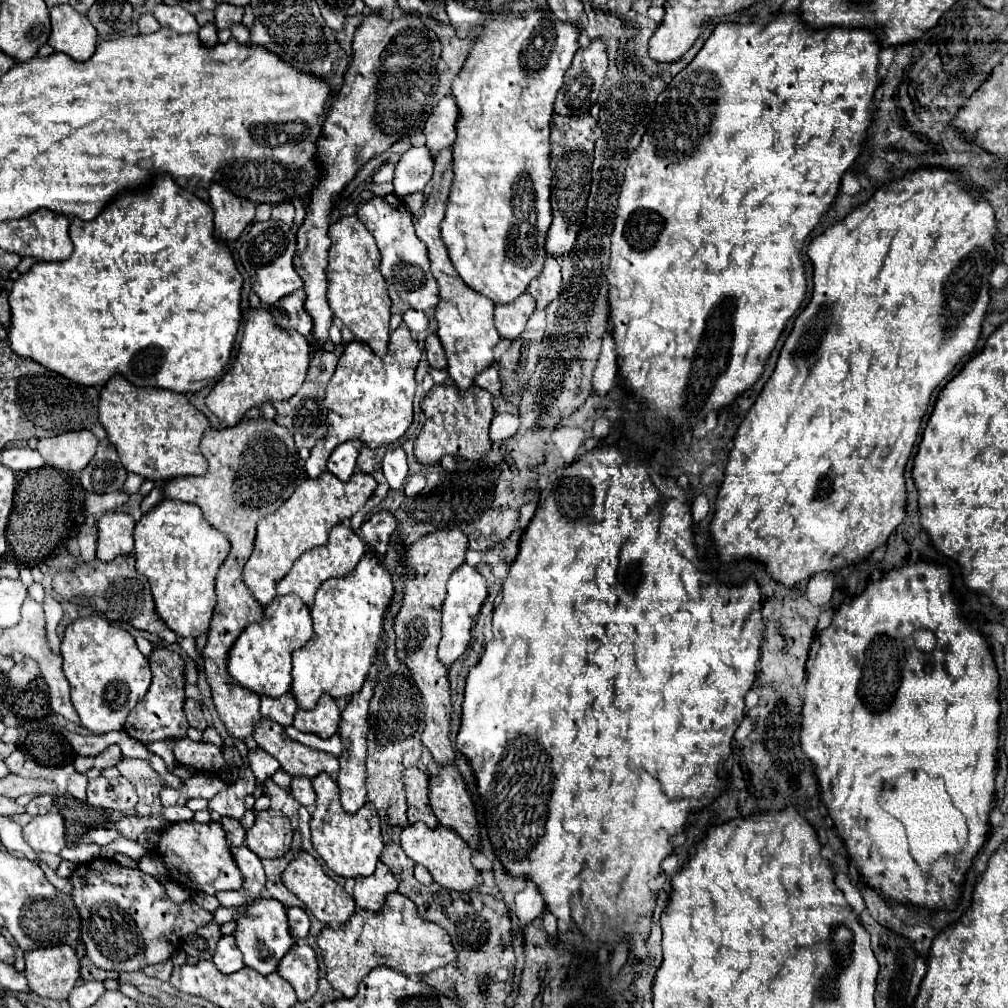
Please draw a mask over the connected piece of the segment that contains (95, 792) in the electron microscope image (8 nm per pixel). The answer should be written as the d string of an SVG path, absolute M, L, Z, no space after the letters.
M118 776L118 778L96 778L90 780L88 784L88 804L90 806L98 806L98 808L108 808L108 810L132 810L136 806L136 790L134 786Z

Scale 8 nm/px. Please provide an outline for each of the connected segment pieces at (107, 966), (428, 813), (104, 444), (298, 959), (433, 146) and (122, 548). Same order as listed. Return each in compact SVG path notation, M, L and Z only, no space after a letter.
M94 858L86 864L76 866L74 872L70 874L70 882L72 882L72 898L82 920L82 940L86 944L86 956L100 970L132 972L132 970L142 970L144 966L150 964L164 962L174 952L180 950L184 936L212 922L212 914L196 906L192 900L184 902L182 906L174 904L166 896L164 886L154 876L140 872L138 868L124 868L108 858Z
M406 768L402 772L402 782L406 790L406 804L408 804L408 822L424 822L428 828L438 826L438 818L434 816L428 804L428 776L420 768Z
M102 440L98 444L96 456L80 474L82 488L86 492L106 494L120 490L124 480L126 480L126 470L120 464L116 448L110 444L110 440Z
M298 942L278 964L278 974L292 984L298 1000L308 1000L318 988L318 962L306 942Z
M446 96L438 102L424 128L426 146L432 154L454 144L454 120L458 120L458 104L454 104L454 96Z
M108 512L98 518L98 542L96 542L96 558L102 562L110 562L120 554L128 554L134 550L134 518L126 512Z

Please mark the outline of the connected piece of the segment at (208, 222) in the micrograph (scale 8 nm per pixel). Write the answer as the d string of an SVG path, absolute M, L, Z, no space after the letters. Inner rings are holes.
M158 176L150 188L136 194L124 194L122 198L114 200L100 216L90 222L80 218L72 218L70 222L74 252L68 260L62 262L36 262L26 274L22 274L10 292L10 308L12 308L12 324L8 328L8 342L18 356L32 358L34 362L86 386L104 386L114 374L122 374L130 384L138 388L166 388L180 394L194 394L208 386L212 380L222 376L224 366L230 360L230 352L234 346L234 338L240 326L240 290L242 290L242 276L236 270L232 252L228 244L218 242L214 238L214 224L212 224L212 208L198 200L192 192L180 188L170 176Z

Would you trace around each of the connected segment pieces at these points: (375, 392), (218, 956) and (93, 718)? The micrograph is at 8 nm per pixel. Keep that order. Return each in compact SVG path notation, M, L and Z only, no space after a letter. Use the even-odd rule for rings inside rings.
M404 322L390 333L388 354L384 358L374 356L370 346L360 340L354 340L344 348L336 372L326 386L330 432L324 440L324 454L318 458L322 466L326 466L328 454L342 442L358 438L368 448L378 448L380 444L392 444L404 436L412 424L412 398L416 390L414 370L420 356L420 346Z
M222 936L214 954L214 964L224 972L224 974L232 974L238 972L244 962L242 962L242 952L238 950L234 936Z
M92 614L68 624L60 652L64 658L62 670L70 682L70 696L80 724L94 734L120 732L130 708L142 700L152 682L148 658L138 650L134 638L124 628Z

